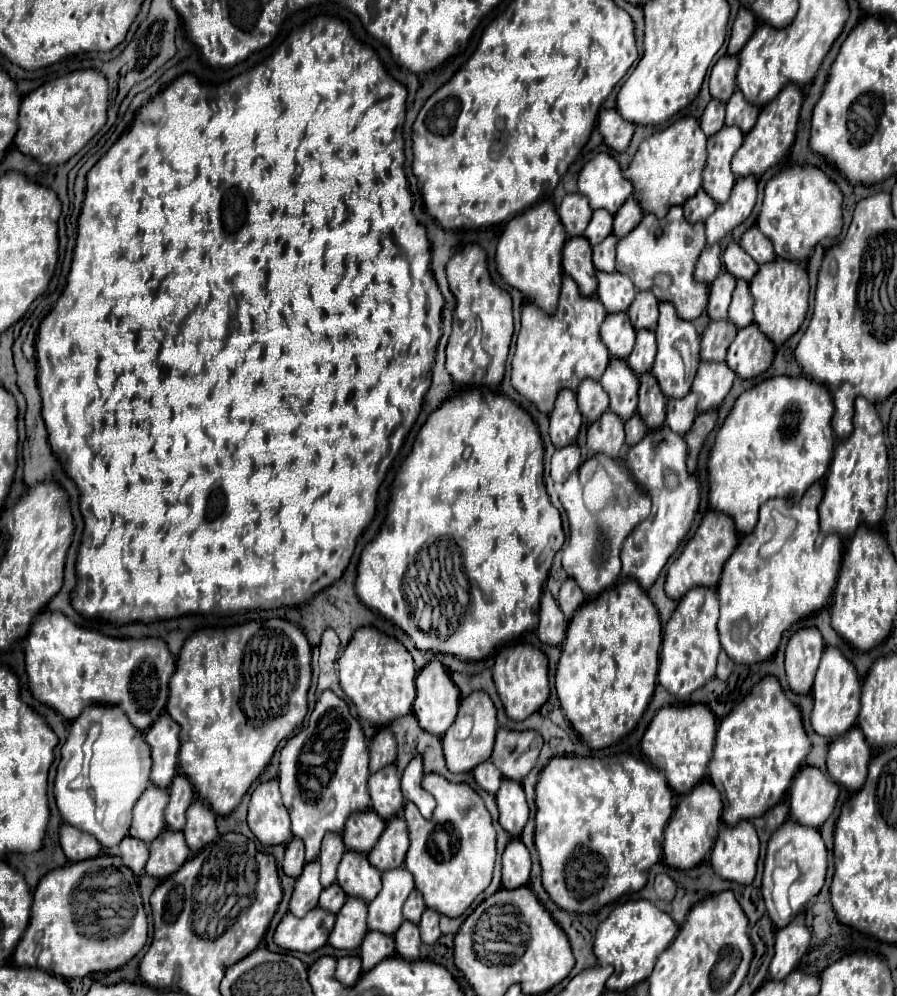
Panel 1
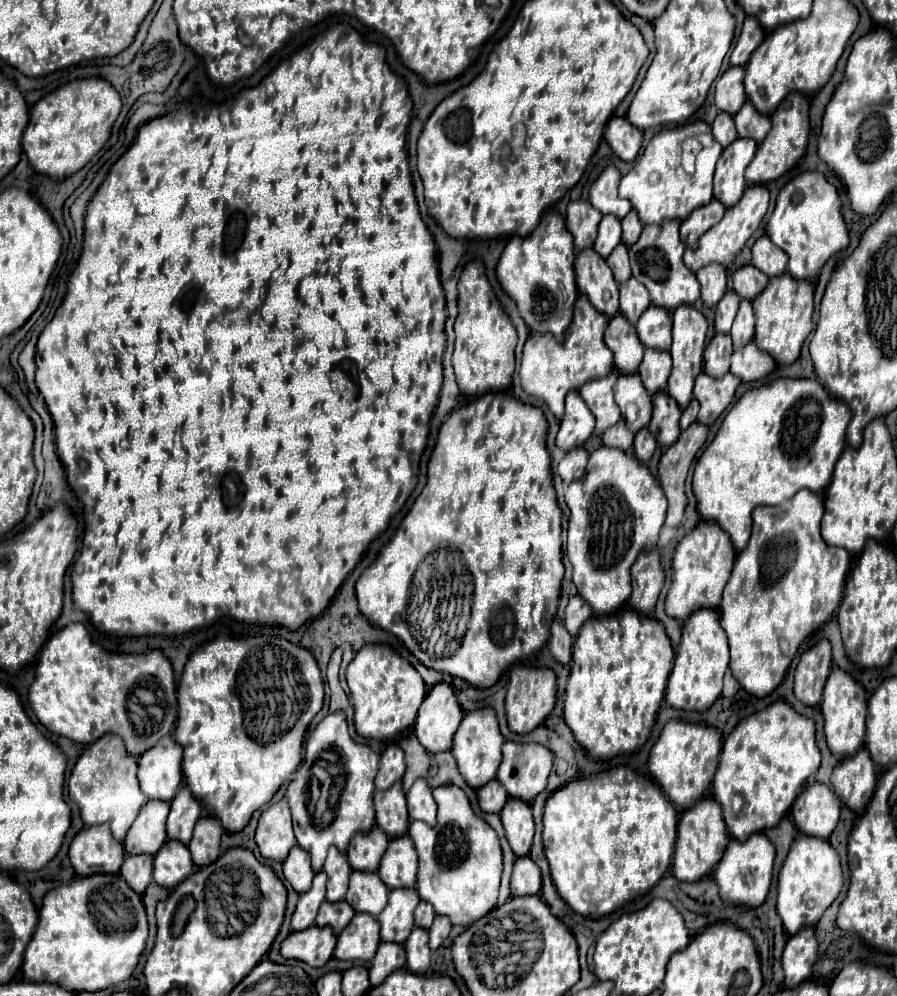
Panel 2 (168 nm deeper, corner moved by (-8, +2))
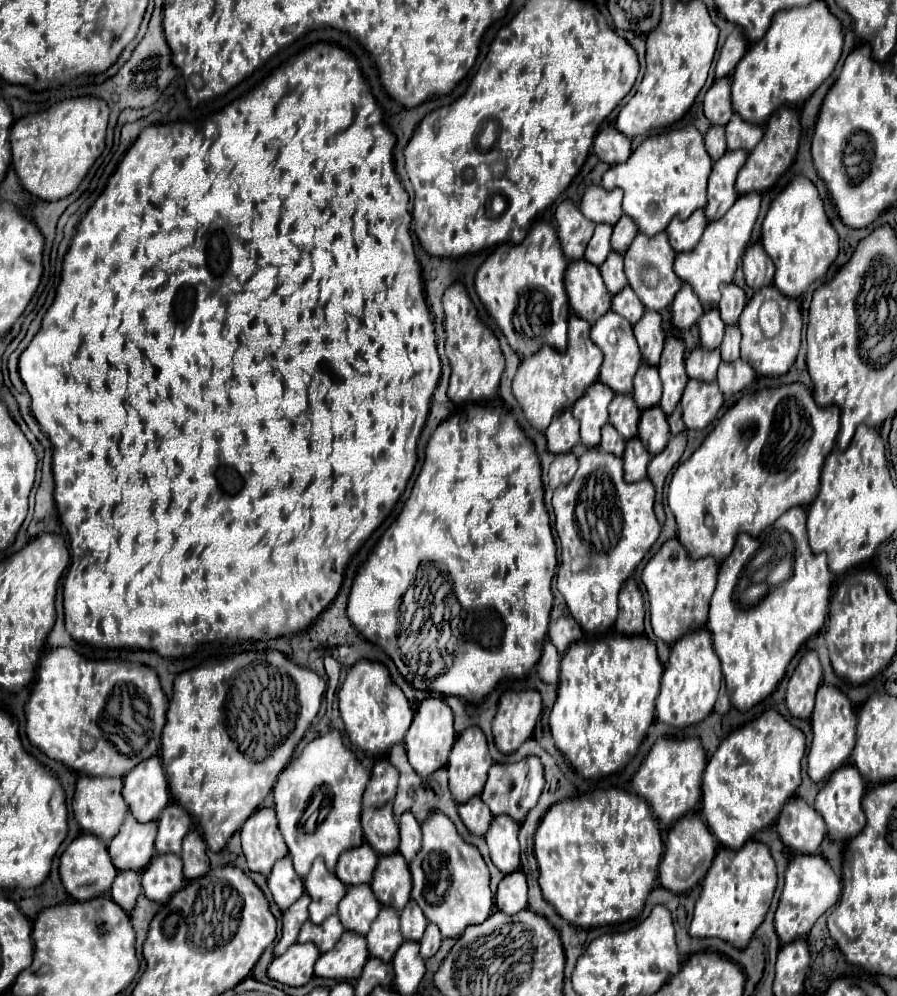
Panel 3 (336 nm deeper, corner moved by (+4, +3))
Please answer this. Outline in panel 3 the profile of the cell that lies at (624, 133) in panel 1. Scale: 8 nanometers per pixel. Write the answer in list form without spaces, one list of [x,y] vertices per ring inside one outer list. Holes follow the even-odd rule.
[[[604,125],[594,137],[594,153],[604,163],[610,165],[624,163],[630,155],[630,139],[622,135],[616,127]]]

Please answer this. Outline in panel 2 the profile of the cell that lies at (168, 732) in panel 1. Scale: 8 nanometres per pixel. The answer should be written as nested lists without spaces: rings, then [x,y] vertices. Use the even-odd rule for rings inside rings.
[[[166,736],[138,760],[140,788],[150,800],[170,802],[182,784],[182,748]]]

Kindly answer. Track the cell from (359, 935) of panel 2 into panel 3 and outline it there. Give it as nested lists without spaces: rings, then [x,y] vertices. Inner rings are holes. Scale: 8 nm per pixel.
[[[344,931],[336,947],[322,953],[316,961],[316,975],[330,979],[358,979],[366,961],[366,939],[360,933]]]

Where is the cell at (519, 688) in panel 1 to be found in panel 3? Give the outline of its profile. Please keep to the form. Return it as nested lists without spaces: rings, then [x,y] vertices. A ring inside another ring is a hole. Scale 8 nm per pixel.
[[[536,689],[502,693],[498,713],[492,721],[496,747],[502,753],[516,751],[532,735],[540,711],[542,711],[542,697]]]

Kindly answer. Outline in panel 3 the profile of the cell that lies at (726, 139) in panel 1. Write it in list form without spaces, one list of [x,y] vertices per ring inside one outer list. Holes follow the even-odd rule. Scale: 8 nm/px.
[[[728,149],[718,161],[714,161],[712,173],[708,177],[708,205],[704,209],[710,221],[720,219],[720,215],[724,215],[738,199],[734,181],[736,181],[736,171],[744,165],[746,155],[748,153],[744,149],[736,151]]]

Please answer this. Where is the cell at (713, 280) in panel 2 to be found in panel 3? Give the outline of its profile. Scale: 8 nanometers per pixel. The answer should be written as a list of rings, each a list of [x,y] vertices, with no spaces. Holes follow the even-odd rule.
[[[684,283],[672,303],[672,323],[678,329],[690,329],[700,319],[702,313],[704,313],[702,301],[692,293],[692,287]]]

